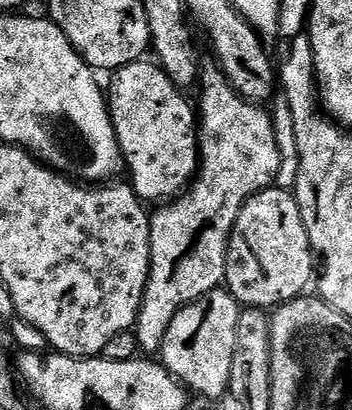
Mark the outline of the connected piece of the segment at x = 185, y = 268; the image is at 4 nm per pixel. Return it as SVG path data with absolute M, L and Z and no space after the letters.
M204 67L201 72L201 87L199 92L199 104L197 100L197 139L199 142L199 171L190 185L186 194L180 195L178 198L164 203L156 212L150 213L151 218L151 273L149 274L149 282L147 289L143 295L143 305L139 311L139 319L135 321L133 336L139 339L139 344L144 348L144 353L155 354L163 347L163 339L165 338L169 326L173 322L173 318L187 304L192 304L194 300L199 300L202 296L208 296L211 292L216 291L226 281L227 278L227 247L231 241L231 231L237 222L237 214L243 209L243 203L250 197L256 196L258 192L265 188L270 188L275 184L275 179L279 173L279 155L277 154L277 138L273 130L273 122L271 121L271 112L266 107L260 106L254 100L246 100L237 89L228 81L218 67Z

